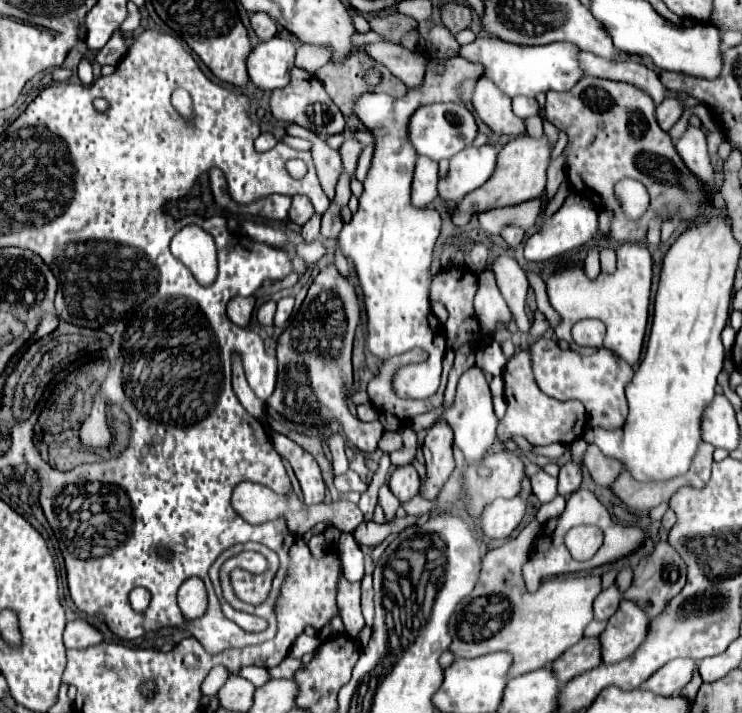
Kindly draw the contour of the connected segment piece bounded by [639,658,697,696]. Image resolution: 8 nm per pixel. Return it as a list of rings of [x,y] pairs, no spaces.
[[[675,658],[653,672],[639,688],[661,696],[675,696],[689,680],[697,662],[689,658]]]

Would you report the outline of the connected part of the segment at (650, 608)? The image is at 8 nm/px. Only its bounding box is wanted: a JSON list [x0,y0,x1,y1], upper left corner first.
[625,542,687,622]

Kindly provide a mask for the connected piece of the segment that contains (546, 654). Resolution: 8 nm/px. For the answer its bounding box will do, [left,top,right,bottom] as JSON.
[449,522,601,676]

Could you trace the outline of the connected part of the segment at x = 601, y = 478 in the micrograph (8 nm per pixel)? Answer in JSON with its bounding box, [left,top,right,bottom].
[585,446,623,486]

